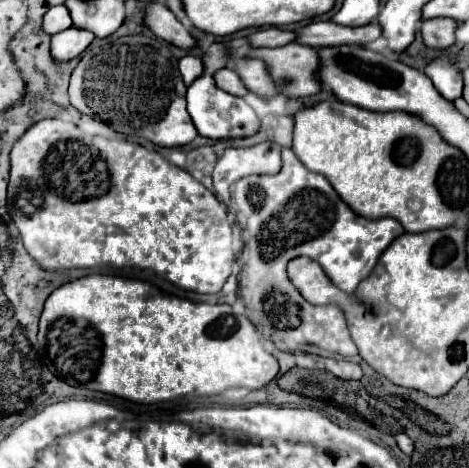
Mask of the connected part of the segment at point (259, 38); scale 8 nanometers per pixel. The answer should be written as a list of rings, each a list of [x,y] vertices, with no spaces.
[[[268,27],[268,29],[260,29],[252,35],[248,35],[246,39],[248,39],[250,49],[280,47],[280,45],[292,43],[296,39],[296,33],[294,31],[282,31],[282,29],[276,29],[276,27]]]

